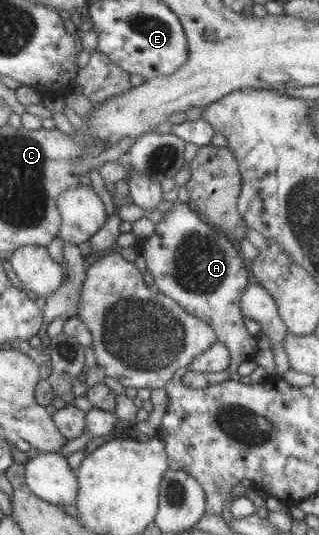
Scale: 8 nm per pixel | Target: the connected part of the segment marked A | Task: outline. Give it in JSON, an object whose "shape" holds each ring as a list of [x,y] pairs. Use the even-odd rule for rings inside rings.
{"shape":[[[176,201],[169,211],[163,213],[161,220],[154,224],[154,228],[154,233],[143,239],[143,245],[140,248],[136,248],[137,255],[145,260],[146,270],[153,278],[153,288],[165,297],[176,301],[187,313],[206,322],[215,333],[217,342],[223,344],[230,355],[230,362],[225,369],[219,372],[186,371],[180,380],[191,389],[203,389],[220,381],[228,380],[229,375],[235,373],[242,361],[251,359],[258,351],[256,336],[249,335],[246,331],[239,307],[241,294],[249,285],[246,266],[240,259],[235,245],[226,238],[225,233],[215,226],[204,223],[190,203]]]}

